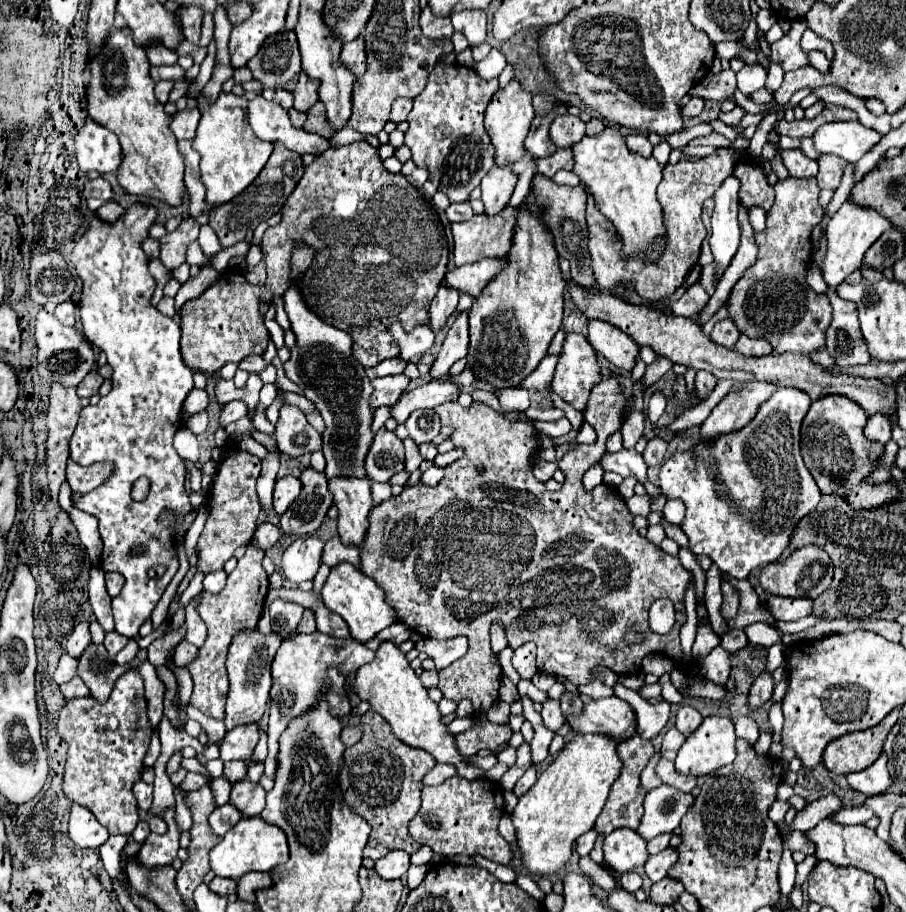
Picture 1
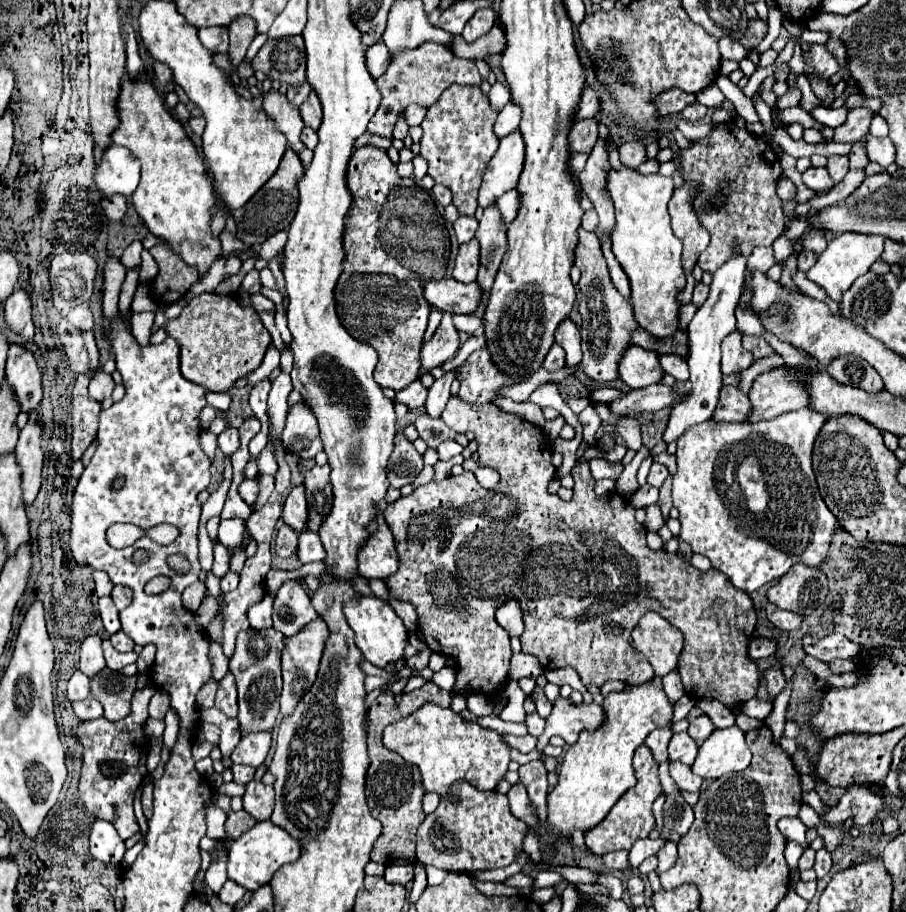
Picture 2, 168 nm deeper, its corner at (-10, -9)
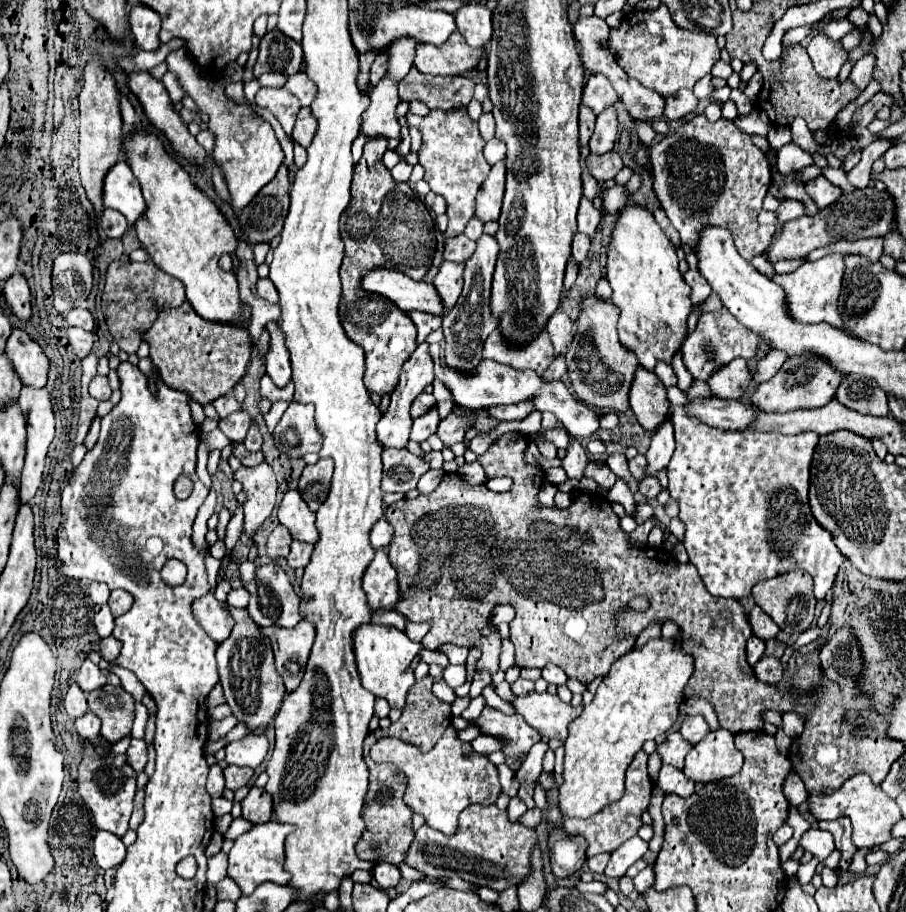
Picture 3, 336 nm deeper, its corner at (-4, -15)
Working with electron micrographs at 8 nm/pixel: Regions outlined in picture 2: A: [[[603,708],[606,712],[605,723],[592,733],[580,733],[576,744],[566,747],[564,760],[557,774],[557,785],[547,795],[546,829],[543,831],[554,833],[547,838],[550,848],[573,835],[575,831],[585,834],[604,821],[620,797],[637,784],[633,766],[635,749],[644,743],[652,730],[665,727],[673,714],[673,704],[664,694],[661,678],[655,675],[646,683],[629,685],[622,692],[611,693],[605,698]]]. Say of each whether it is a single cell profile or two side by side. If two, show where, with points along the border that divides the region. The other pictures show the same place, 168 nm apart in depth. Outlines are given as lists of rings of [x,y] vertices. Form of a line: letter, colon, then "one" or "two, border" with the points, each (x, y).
A: one

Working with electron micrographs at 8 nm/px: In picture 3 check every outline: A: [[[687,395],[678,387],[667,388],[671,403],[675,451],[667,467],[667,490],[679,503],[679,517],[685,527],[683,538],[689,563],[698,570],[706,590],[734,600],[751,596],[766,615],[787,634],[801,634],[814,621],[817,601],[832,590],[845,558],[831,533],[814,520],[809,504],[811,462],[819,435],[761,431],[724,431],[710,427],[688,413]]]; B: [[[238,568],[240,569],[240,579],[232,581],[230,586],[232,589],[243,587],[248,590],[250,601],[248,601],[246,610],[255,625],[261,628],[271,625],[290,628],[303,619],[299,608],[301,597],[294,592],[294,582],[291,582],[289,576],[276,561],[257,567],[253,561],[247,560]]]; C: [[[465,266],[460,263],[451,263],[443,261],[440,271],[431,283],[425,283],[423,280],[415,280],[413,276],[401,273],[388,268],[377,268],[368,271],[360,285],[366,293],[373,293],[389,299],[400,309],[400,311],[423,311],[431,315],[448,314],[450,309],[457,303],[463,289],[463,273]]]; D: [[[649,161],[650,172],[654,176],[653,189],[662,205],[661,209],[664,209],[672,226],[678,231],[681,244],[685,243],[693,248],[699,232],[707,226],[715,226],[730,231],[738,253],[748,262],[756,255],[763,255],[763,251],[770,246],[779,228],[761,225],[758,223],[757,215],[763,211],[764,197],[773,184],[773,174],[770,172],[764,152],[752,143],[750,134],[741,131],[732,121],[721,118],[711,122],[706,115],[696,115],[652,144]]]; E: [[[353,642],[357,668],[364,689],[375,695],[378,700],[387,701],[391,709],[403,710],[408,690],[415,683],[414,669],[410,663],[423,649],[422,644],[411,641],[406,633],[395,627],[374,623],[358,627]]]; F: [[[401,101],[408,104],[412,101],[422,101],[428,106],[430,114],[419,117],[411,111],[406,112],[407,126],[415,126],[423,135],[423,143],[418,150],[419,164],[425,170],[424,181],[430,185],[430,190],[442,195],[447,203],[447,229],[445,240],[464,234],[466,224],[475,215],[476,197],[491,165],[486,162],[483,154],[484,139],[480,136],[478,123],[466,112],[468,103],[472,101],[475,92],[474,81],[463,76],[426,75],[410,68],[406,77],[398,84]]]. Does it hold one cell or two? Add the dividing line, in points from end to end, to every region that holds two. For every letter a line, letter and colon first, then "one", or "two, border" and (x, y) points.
A: two, border (751, 593), (751, 589), (759, 581), (800, 568), (811, 577), (813, 595), (817, 600)
B: two, border (256, 566), (253, 578), (241, 586)
C: two, border (432, 283), (439, 298), (445, 313)
D: one
E: one
F: two, border (465, 108), (448, 110), (431, 110)

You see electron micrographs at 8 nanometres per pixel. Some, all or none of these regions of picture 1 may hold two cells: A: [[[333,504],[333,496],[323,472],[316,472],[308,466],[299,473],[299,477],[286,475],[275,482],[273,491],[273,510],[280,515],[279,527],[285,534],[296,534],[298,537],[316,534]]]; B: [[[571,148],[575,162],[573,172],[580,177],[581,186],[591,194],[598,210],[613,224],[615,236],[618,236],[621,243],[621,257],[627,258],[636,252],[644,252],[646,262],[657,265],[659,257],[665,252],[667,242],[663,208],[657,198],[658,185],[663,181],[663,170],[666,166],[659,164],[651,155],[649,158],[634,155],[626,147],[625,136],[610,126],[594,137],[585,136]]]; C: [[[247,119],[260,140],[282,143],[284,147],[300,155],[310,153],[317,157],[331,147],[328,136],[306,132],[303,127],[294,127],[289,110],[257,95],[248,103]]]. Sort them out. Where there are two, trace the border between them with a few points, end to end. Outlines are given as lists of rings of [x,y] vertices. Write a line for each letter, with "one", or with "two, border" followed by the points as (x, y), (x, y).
A: two, border (299, 477), (300, 489), (298, 495), (280, 516)
B: one
C: one

